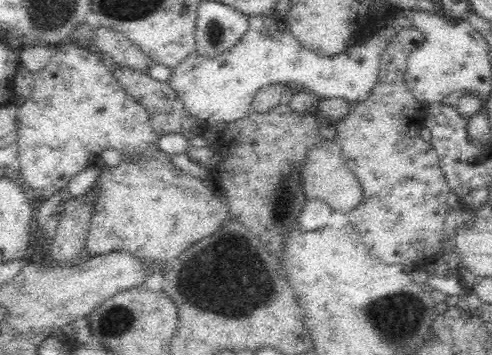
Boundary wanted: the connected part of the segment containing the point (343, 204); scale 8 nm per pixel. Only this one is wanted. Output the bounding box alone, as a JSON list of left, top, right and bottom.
[302,138,364,214]

